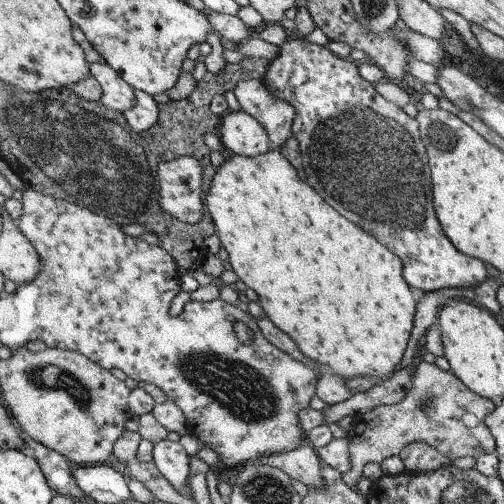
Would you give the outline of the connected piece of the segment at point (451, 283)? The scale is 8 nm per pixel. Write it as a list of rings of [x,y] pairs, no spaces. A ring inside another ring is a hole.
[[[305,37],[295,38],[286,41],[280,49],[279,55],[272,60],[269,70],[267,71],[262,82],[266,85],[269,93],[273,97],[280,97],[286,102],[295,106],[295,117],[291,134],[298,140],[300,146],[300,156],[306,174],[306,182],[334,209],[344,218],[350,220],[365,231],[368,231],[373,237],[376,237],[388,250],[391,250],[403,262],[404,280],[414,288],[420,288],[423,292],[432,292],[438,289],[465,289],[483,283],[487,279],[488,272],[484,261],[476,257],[468,256],[461,253],[449,241],[444,234],[440,221],[436,218],[433,205],[433,184],[431,182],[431,170],[429,167],[429,158],[427,150],[421,139],[419,124],[415,118],[410,117],[406,111],[392,102],[388,102],[381,94],[378,94],[375,85],[363,79],[360,76],[359,68],[350,58],[340,58],[328,48],[315,43],[306,41]]]

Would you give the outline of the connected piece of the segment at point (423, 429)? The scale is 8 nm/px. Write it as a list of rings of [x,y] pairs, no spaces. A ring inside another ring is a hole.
[[[422,357],[417,360],[416,368],[411,376],[413,385],[409,388],[404,398],[393,405],[380,405],[371,411],[358,415],[347,432],[349,438],[349,453],[351,469],[342,475],[344,482],[359,495],[358,479],[363,474],[363,468],[368,463],[381,463],[386,457],[399,456],[400,451],[410,443],[426,443],[437,451],[446,455],[450,462],[460,457],[474,457],[475,459],[484,453],[494,452],[496,441],[490,432],[485,418],[497,407],[492,399],[473,393],[456,375],[450,371],[444,371],[434,363],[427,363]]]

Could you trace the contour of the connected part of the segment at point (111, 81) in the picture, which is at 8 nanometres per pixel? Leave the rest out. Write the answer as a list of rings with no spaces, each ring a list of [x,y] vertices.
[[[106,62],[89,65],[92,75],[101,86],[102,94],[99,101],[116,112],[124,112],[135,103],[134,89]]]

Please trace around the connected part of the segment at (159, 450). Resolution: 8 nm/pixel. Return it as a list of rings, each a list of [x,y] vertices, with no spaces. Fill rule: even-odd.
[[[166,438],[153,445],[153,463],[166,480],[182,495],[193,498],[186,480],[190,476],[190,456],[178,442]]]

